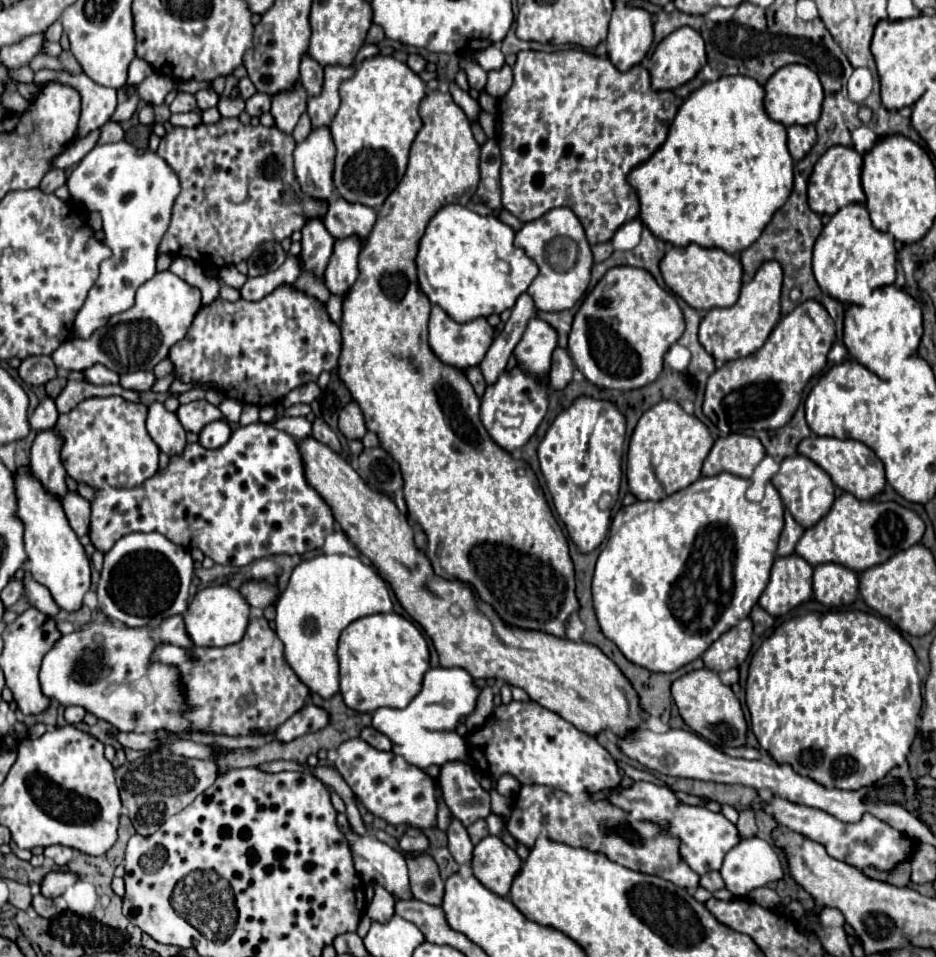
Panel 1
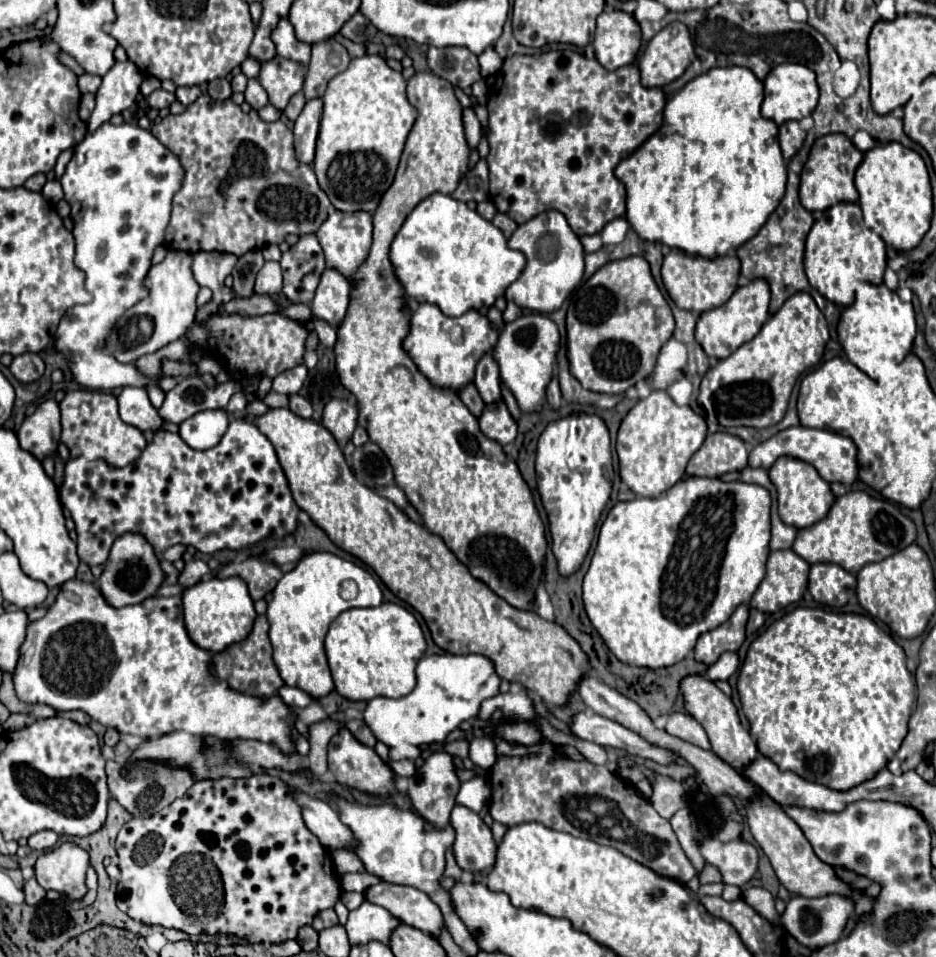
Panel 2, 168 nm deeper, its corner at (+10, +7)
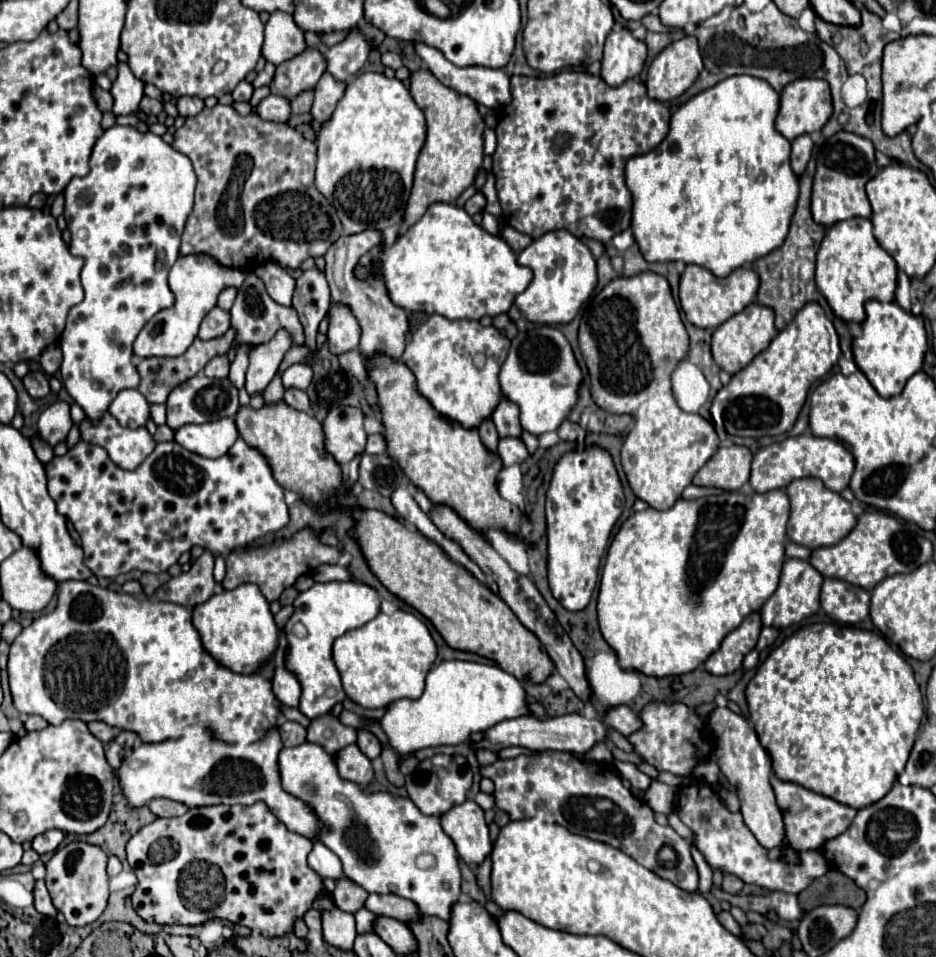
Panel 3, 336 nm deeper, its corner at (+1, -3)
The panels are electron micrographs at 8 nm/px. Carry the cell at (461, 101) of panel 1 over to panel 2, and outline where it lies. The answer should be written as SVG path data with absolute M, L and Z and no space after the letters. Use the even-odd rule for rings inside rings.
M465 110L463 112L463 124L465 124L465 136L467 136L467 144L471 150L477 148L479 140L481 140L481 124L475 116L473 110Z

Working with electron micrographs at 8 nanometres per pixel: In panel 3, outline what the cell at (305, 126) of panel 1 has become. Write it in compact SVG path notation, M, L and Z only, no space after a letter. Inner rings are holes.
M302 92L300 96L296 96L292 100L292 114L308 114L312 108L312 100L314 100L314 92Z

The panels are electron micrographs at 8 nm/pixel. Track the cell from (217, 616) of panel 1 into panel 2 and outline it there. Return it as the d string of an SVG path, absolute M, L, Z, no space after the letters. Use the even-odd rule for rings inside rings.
M213 576L197 582L195 586L183 592L183 610L185 610L185 626L189 632L189 638L199 648L213 654L219 654L227 650L231 644L247 638L247 634L251 632L253 620L257 616L243 578L219 580Z

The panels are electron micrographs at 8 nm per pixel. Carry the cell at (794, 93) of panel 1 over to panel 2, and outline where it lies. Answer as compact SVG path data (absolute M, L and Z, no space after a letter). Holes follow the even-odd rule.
M779 64L771 70L771 74L765 78L765 100L761 106L761 114L769 120L773 120L775 124L783 124L789 120L801 120L805 116L809 116L815 106L817 106L817 98L819 98L819 88L817 88L817 80L815 80L815 72L807 66L801 64Z

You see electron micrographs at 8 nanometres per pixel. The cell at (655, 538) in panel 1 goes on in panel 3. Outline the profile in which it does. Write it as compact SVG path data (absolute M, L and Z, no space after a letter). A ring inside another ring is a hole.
M770 490L764 494L738 494L738 492L724 492L718 496L704 496L696 500L684 500L680 498L672 508L668 510L654 510L646 508L644 512L634 512L616 532L610 554L606 556L606 564L600 578L600 590L598 590L598 624L604 640L610 644L610 648L616 652L620 666L642 672L646 676L680 676L696 670L716 648L720 648L722 640L736 630L742 620L750 614L762 608L762 604L772 596L772 592L778 586L782 562L784 562L784 546L786 546L786 524L790 514L790 502L784 490Z

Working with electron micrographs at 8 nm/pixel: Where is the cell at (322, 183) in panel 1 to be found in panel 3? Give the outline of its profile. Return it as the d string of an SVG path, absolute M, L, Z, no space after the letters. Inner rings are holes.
M328 72L320 78L320 82L314 88L314 104L312 104L312 130L320 134L322 126L330 120L334 114L334 108L338 100L344 94L344 82L334 80Z

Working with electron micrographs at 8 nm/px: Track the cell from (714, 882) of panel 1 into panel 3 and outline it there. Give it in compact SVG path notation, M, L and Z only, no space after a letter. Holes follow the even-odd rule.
M726 874L722 880L722 890L730 892L730 894L738 894L742 890L742 886L744 886L744 882L734 874Z

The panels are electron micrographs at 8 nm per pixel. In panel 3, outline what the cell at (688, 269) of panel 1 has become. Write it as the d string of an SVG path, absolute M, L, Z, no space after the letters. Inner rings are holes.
M686 266L680 276L680 306L684 310L686 320L690 320L698 328L716 328L730 316L742 312L756 296L756 288L760 278L752 268L736 268L726 278L716 278L710 270L702 266Z

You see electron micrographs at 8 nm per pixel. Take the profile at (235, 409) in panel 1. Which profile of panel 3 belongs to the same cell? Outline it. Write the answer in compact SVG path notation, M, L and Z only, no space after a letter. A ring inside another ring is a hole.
M216 356L216 358L212 358L212 360L206 364L204 374L206 374L208 378L226 378L226 376L228 376L228 368L230 368L228 356Z

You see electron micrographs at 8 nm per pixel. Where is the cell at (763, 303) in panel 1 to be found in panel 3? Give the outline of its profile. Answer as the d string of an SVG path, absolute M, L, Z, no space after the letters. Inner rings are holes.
M758 302L748 304L742 312L734 314L732 318L728 318L726 322L722 322L714 334L712 334L712 356L714 362L726 370L728 374L736 374L738 370L742 370L756 354L760 354L770 342L772 338L778 334L776 326L774 326L774 312L768 306L762 306Z

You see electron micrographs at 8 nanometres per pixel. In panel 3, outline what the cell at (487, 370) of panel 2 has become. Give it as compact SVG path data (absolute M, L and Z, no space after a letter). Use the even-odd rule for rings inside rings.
M502 396L498 406L494 408L492 420L494 420L496 430L498 430L500 436L516 436L518 438L520 432L522 432L520 420L518 420L518 408L506 396Z

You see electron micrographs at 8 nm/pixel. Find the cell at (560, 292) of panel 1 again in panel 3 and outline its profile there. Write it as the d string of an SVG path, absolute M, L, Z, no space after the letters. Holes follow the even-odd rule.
M564 228L532 240L532 244L518 254L518 262L532 268L534 280L516 296L514 304L536 324L568 324L596 286L596 260L592 252Z

